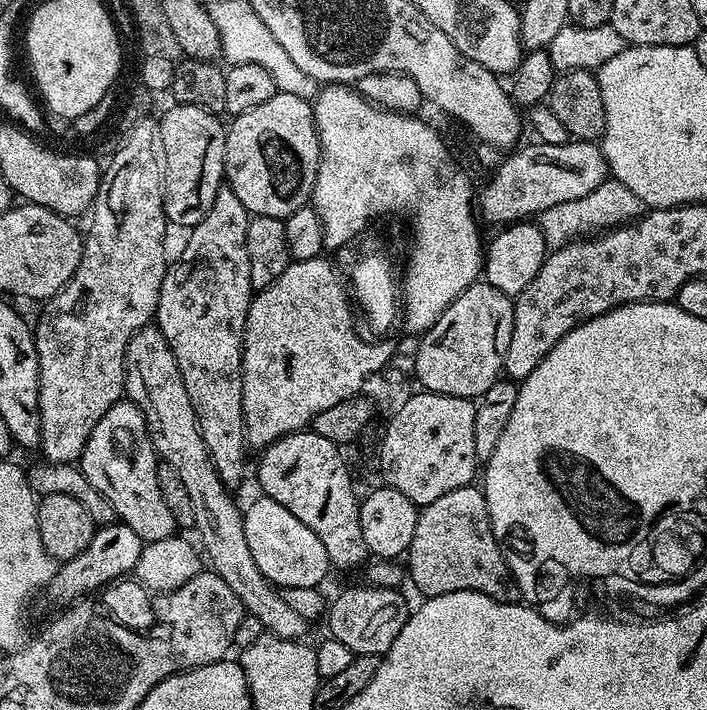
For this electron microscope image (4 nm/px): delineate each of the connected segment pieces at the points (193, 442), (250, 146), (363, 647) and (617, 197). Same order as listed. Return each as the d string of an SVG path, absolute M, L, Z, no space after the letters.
M143 328L130 338L124 363L124 391L127 399L136 404L146 418L148 438L155 455L160 455L163 463L178 470L178 478L182 478L186 491L190 493L190 502L194 506L194 528L200 531L199 543L207 563L208 560L212 563L209 564L211 571L220 576L222 582L234 590L234 594L238 594L238 602L242 602L245 613L258 618L265 633L303 641L310 622L298 615L298 608L284 601L280 588L267 580L255 565L254 555L246 542L241 505L232 501L233 493L224 487L214 470L214 462L206 450L206 442L202 442L194 406L190 402L190 394L186 394L178 362L174 362L174 354L159 328Z
M276 92L262 106L246 110L235 117L226 128L224 147L224 178L227 187L238 194L238 202L246 206L252 216L279 216L294 214L312 199L312 187L320 165L320 132L316 129L312 104L294 94Z
M364 584L346 589L336 600L329 603L326 612L329 635L338 642L343 642L353 655L381 656L393 645L402 626L408 620L410 612L406 602L397 589L375 588Z
M609 178L585 198L562 202L560 205L550 206L549 209L540 212L536 223L542 230L543 238L546 239L549 249L555 250L575 239L629 223L641 215L643 208L643 204L632 190L627 190L622 183Z

